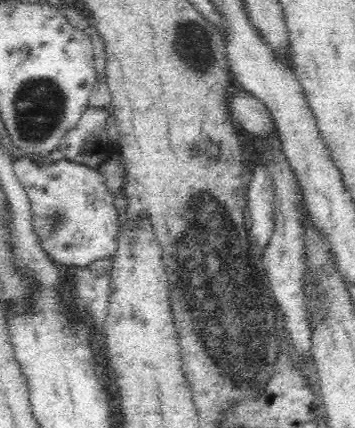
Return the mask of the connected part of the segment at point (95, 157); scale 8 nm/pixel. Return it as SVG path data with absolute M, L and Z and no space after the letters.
M88 106L75 120L75 124L71 128L67 128L65 134L57 140L55 148L60 150L69 161L96 169L104 158L107 158L107 150L113 146L110 136L105 130L105 121L108 115L108 111L103 107Z

